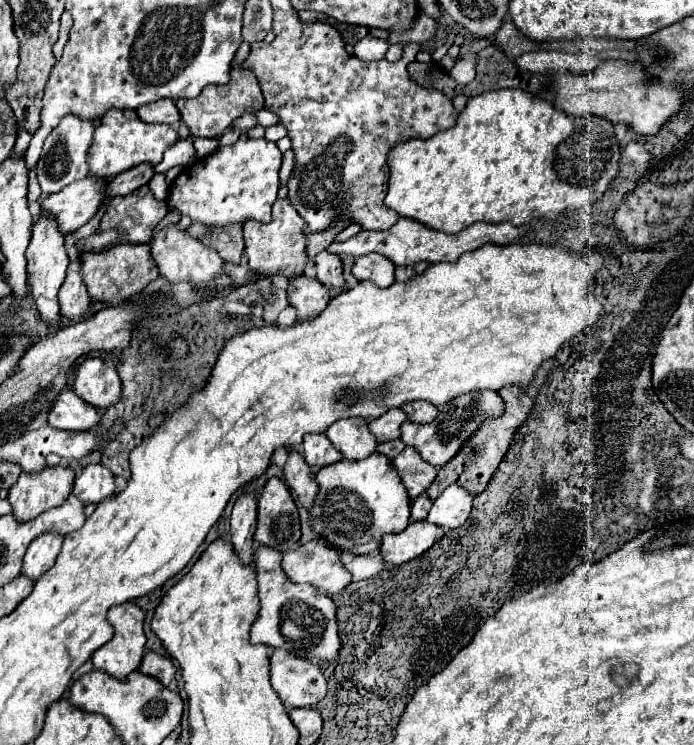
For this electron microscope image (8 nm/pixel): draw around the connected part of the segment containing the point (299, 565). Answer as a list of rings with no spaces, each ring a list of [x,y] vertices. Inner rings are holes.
[[[324,539],[310,541],[296,551],[284,553],[282,569],[290,581],[312,583],[328,595],[336,595],[352,583],[352,575],[340,561],[340,553]]]

